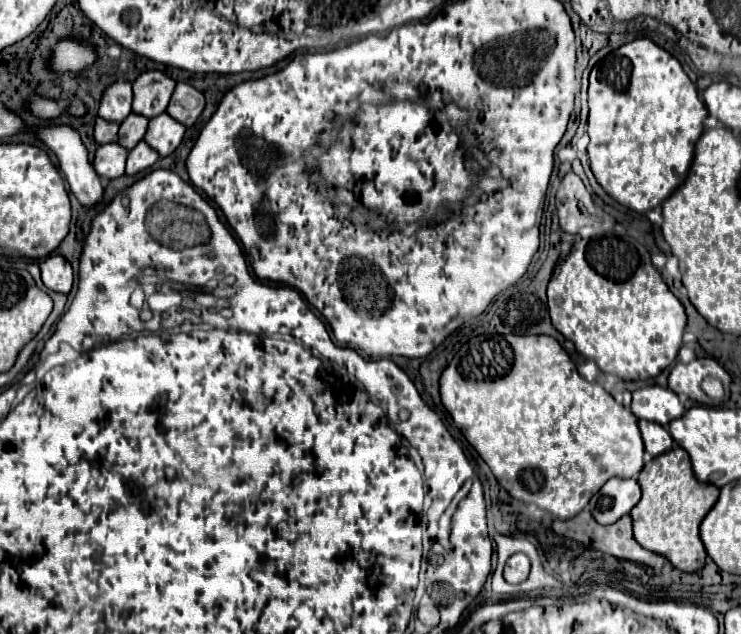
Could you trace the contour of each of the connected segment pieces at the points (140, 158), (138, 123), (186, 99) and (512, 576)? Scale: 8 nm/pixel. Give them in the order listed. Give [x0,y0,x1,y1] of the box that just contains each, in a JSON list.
[[126,139,160,175],[118,113,148,149],[168,83,204,127],[504,553,530,585]]

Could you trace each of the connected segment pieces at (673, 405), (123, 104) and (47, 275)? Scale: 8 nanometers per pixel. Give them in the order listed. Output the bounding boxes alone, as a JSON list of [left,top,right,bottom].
[[632,385,686,427],[98,81,132,121],[40,255,72,295]]

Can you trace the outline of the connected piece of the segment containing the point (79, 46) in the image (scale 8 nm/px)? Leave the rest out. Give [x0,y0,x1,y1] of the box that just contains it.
[52,39,96,73]

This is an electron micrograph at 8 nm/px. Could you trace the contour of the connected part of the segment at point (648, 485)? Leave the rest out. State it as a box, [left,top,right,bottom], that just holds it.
[630,445,720,573]

